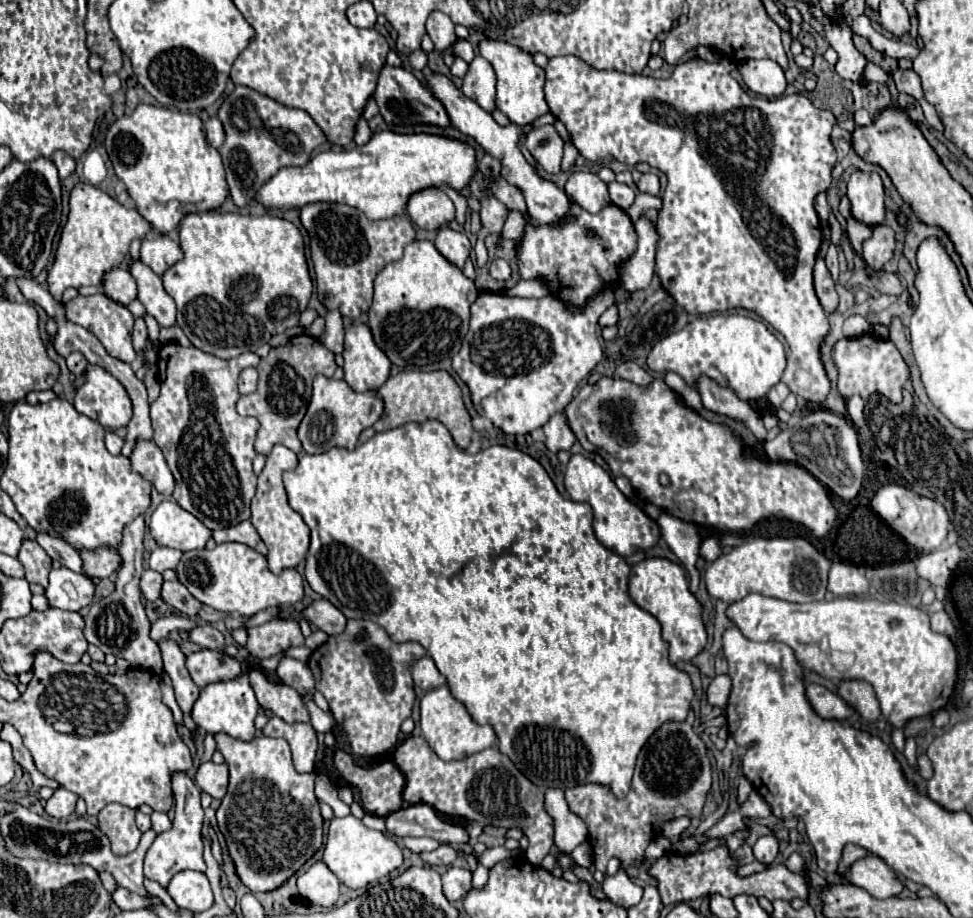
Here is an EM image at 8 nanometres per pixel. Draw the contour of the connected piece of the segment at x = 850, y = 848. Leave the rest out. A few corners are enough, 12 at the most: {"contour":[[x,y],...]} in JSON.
{"contour":[[845,845],[839,861],[839,875],[867,851],[857,845]]}

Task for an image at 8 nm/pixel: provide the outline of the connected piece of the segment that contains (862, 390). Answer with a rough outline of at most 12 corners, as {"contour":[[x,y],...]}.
{"contour":[[873,331],[833,345],[837,395],[903,401],[909,367]]}

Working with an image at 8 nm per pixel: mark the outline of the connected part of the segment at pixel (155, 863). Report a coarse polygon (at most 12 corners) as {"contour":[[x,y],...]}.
{"contour":[[171,773],[173,827],[145,855],[145,877],[167,887],[205,871],[199,787]]}

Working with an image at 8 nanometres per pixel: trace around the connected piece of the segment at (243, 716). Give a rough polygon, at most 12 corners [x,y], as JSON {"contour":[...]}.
{"contour":[[248,673],[201,689],[193,721],[253,739],[259,703]]}

